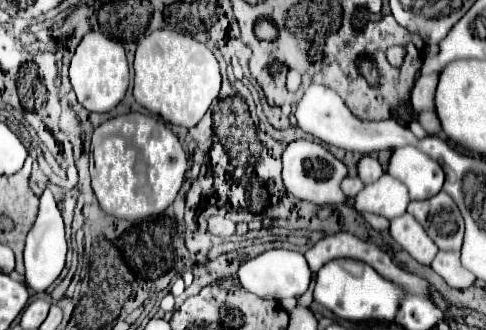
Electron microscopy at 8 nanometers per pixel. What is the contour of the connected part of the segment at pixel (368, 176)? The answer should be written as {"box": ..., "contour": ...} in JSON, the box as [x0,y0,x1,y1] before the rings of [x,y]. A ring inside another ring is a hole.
{"box":[358,155,384,185],"contour":[[[364,155],[364,157],[358,161],[358,177],[364,181],[364,185],[374,183],[376,179],[380,179],[382,173],[384,173],[384,171],[382,171],[382,167],[380,167],[380,163],[378,163],[376,157]]]}

